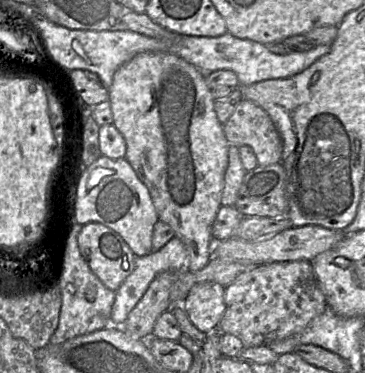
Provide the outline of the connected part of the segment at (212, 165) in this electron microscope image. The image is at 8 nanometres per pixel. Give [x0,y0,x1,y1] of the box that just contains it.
[108,52,230,272]

